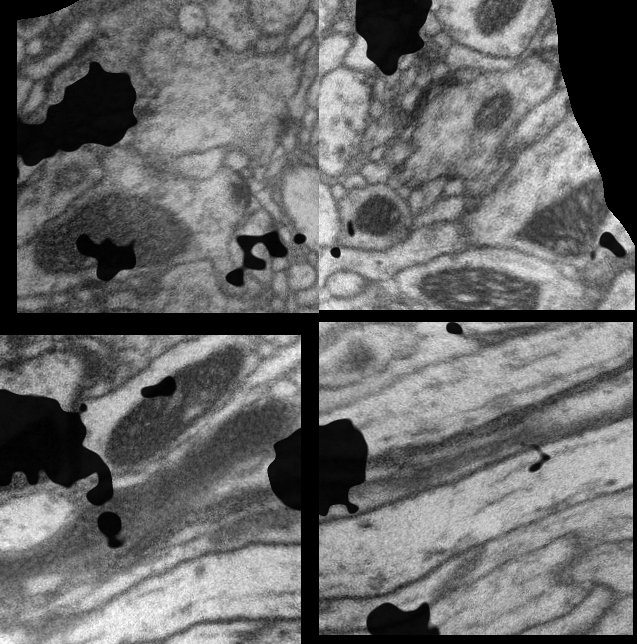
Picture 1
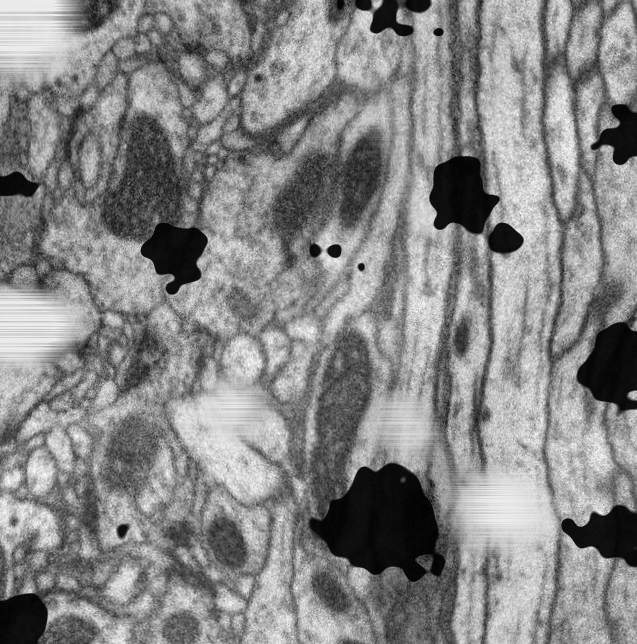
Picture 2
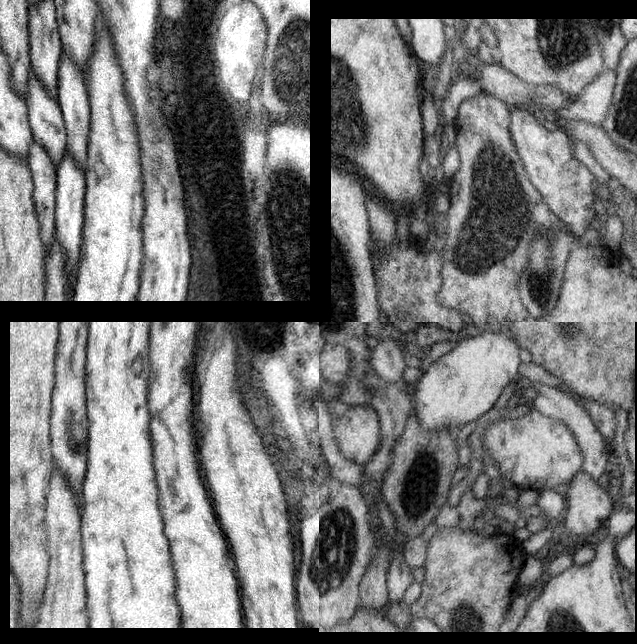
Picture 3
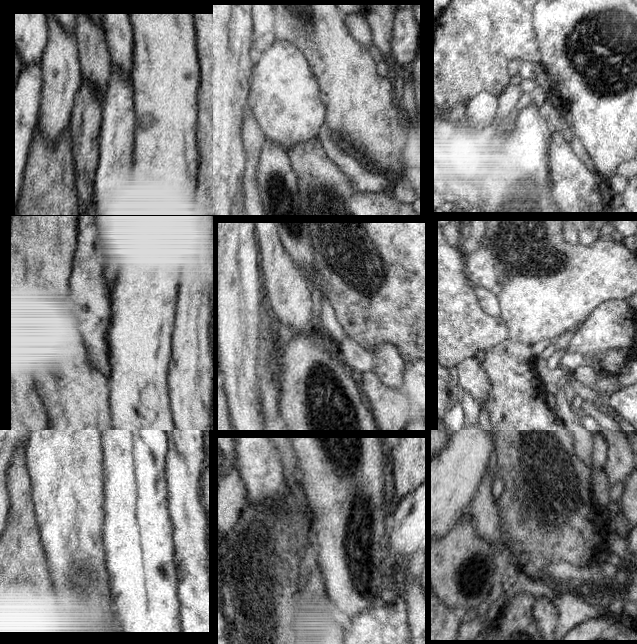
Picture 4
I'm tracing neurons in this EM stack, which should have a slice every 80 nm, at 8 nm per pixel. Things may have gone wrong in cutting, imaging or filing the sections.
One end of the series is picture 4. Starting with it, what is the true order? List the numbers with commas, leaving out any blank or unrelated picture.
4, 2, 1, 3

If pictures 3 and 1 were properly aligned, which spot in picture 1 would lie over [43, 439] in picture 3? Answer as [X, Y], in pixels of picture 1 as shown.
[471, 590]

